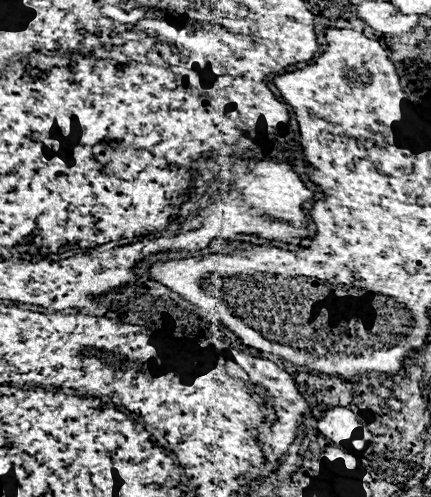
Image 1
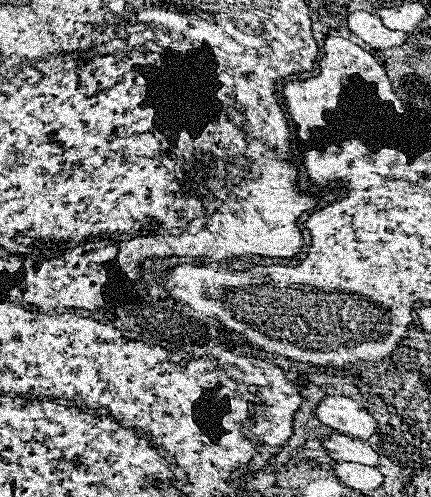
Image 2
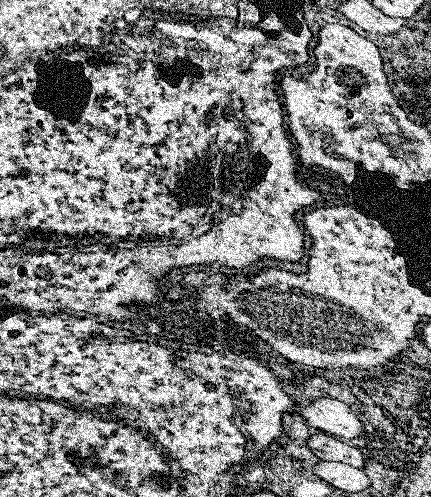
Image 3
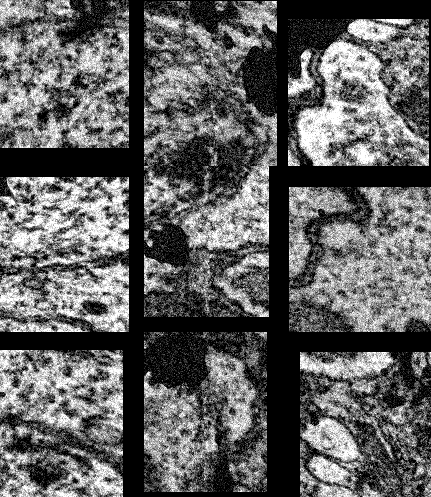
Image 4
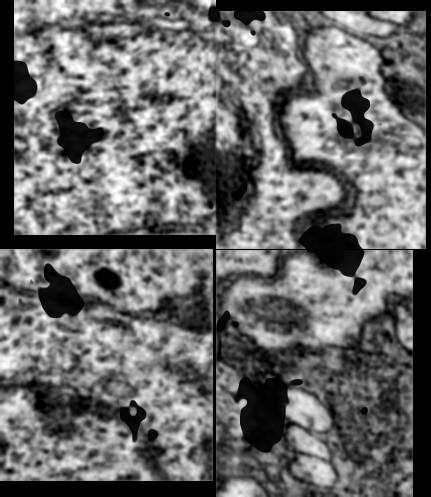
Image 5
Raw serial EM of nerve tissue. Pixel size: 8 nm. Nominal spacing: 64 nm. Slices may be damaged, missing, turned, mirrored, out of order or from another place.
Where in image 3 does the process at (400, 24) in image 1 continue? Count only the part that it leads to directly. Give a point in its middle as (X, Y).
(359, 12)

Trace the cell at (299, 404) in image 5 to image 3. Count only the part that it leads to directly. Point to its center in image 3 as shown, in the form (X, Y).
(328, 414)

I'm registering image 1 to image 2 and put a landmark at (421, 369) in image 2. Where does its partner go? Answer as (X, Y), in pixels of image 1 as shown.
(422, 373)

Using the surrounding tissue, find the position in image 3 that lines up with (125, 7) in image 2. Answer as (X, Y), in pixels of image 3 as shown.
(138, 21)

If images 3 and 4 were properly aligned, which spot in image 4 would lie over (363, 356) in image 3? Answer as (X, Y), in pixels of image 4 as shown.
(366, 374)

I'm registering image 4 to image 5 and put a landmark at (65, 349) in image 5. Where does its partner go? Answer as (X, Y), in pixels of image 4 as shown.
(37, 381)

